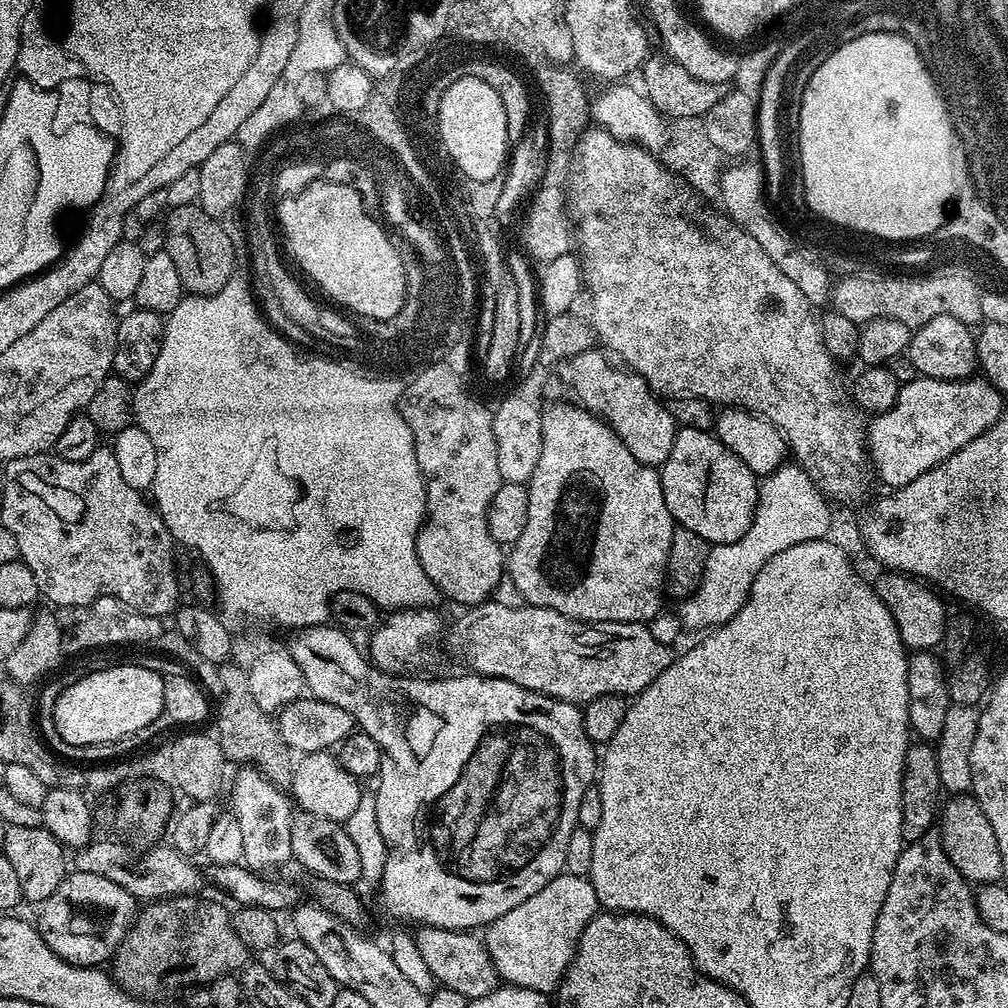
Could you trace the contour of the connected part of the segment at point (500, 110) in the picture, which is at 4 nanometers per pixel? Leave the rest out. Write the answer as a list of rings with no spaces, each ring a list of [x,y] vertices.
[[[458,78],[442,94],[435,119],[439,132],[439,143],[449,144],[452,147],[452,155],[448,157],[448,160],[456,156],[460,160],[460,164],[467,167],[467,172],[473,173],[482,182],[488,182],[496,175],[499,177],[505,171],[506,161],[510,155],[510,140],[508,142],[510,133],[507,128],[506,106],[494,87],[488,86],[479,78]]]

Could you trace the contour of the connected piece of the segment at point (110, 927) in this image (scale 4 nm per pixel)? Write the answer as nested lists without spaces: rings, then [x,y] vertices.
[[[72,870],[65,875],[62,886],[58,886],[58,890],[54,890],[54,894],[50,894],[50,898],[46,898],[43,904],[39,905],[40,937],[44,939],[46,946],[50,946],[50,950],[54,950],[54,954],[58,954],[58,958],[66,962],[87,968],[104,966],[113,959],[120,943],[126,938],[132,925],[136,923],[138,915],[136,906],[138,906],[138,900],[118,882],[112,882],[110,878],[104,878],[101,874],[80,873]]]

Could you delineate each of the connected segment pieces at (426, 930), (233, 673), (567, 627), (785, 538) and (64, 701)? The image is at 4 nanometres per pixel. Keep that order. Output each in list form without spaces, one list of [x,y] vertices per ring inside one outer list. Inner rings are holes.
[[[420,926],[415,929],[414,937],[423,961],[439,987],[457,991],[468,1000],[477,1000],[497,988],[496,967],[479,935],[468,930]]]
[[[225,662],[219,665],[222,688],[224,693],[231,694],[231,692],[241,692],[245,698],[244,702],[226,702],[224,698],[219,699],[217,702],[218,710],[214,712],[214,720],[216,716],[216,737],[219,744],[222,746],[222,750],[227,759],[242,760],[238,762],[247,762],[249,765],[257,768],[261,774],[272,781],[277,787],[286,790],[291,787],[293,780],[293,767],[294,758],[290,748],[285,744],[281,734],[278,730],[277,723],[275,719],[266,711],[262,710],[262,706],[258,706],[258,702],[254,700],[254,694],[250,691],[250,682],[247,669],[245,667],[241,668],[232,664],[233,662]]]
[[[485,602],[469,607],[456,620],[456,625],[452,628],[452,633],[448,636],[448,644],[469,664],[471,671],[478,676],[493,676],[494,678],[502,678],[506,682],[518,682],[518,686],[526,686],[526,690],[534,690],[538,694],[546,694],[555,700],[565,700],[577,706],[583,706],[591,702],[599,696],[623,696],[625,698],[635,698],[641,692],[645,692],[650,686],[650,682],[654,682],[654,678],[658,678],[658,674],[662,674],[662,670],[666,670],[672,665],[674,653],[671,647],[661,644],[655,639],[651,633],[649,625],[641,622],[638,624],[590,624],[583,620],[571,620],[569,616],[558,614],[558,610],[550,610],[549,608],[534,608],[531,606],[523,606],[524,608],[515,608],[512,604],[492,604],[493,602]]]
[[[785,463],[775,472],[763,477],[759,486],[760,497],[750,530],[746,530],[746,534],[742,534],[738,542],[711,545],[700,587],[691,596],[679,601],[678,615],[685,629],[719,628],[727,620],[734,618],[734,614],[738,614],[752,588],[754,578],[758,578],[758,570],[762,570],[762,566],[766,566],[766,562],[770,562],[774,554],[782,554],[782,550],[790,550],[790,546],[822,540],[829,535],[828,527],[832,524],[829,501],[817,488],[816,481],[811,480],[799,464]]]
[[[116,664],[113,668],[100,668],[62,689],[52,708],[52,724],[66,743],[76,748],[88,748],[102,742],[114,742],[126,734],[134,734],[134,730],[142,730],[142,726],[150,726],[150,722],[158,718],[163,705],[164,676],[161,673],[140,664]]]

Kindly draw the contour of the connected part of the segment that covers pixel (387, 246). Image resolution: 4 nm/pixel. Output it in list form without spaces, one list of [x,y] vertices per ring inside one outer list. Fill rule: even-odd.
[[[320,179],[313,181],[312,184],[306,185],[304,189],[298,194],[294,194],[294,198],[288,204],[284,204],[283,210],[279,213],[284,215],[284,233],[283,239],[288,242],[288,248],[292,251],[294,259],[300,263],[300,268],[305,272],[303,274],[309,281],[323,285],[327,292],[332,292],[340,296],[340,300],[345,300],[350,305],[354,305],[356,308],[366,310],[368,313],[375,316],[380,314],[394,314],[396,312],[396,292],[400,292],[400,286],[402,284],[396,284],[394,278],[396,278],[396,252],[392,252],[392,249],[396,246],[393,237],[389,233],[384,232],[380,228],[376,228],[372,221],[369,220],[369,215],[365,215],[363,210],[358,210],[358,194],[354,189],[351,193],[348,193],[348,189],[352,187],[346,184],[339,184],[338,182],[328,181],[326,179]]]

